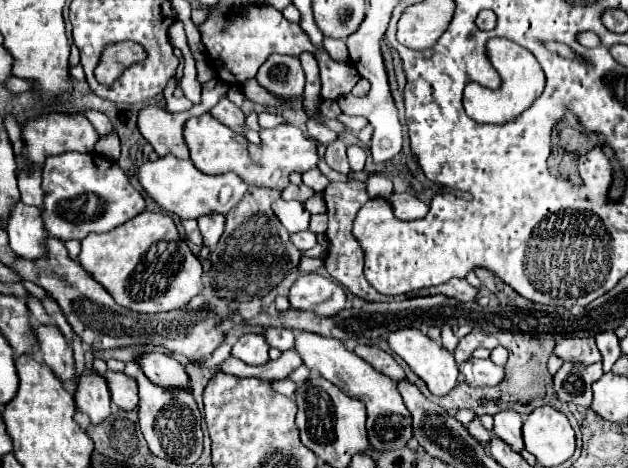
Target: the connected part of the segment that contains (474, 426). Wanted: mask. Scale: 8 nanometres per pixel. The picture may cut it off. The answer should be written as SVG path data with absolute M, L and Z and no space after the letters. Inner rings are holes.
M474 417L472 421L470 421L470 425L468 425L468 431L470 431L470 435L474 435L474 437L478 437L480 441L484 441L484 443L488 443L488 439L490 439L490 431L486 431L482 425L480 425L480 419L478 417Z

